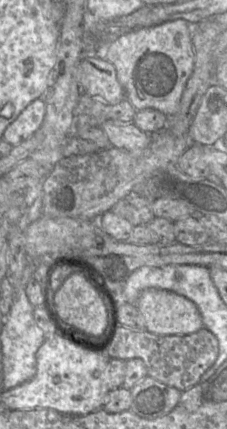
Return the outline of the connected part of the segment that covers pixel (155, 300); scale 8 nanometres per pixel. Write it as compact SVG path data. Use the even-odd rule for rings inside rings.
M146 289L140 294L135 305L144 319L146 330L156 335L189 335L204 327L196 304L171 291Z

